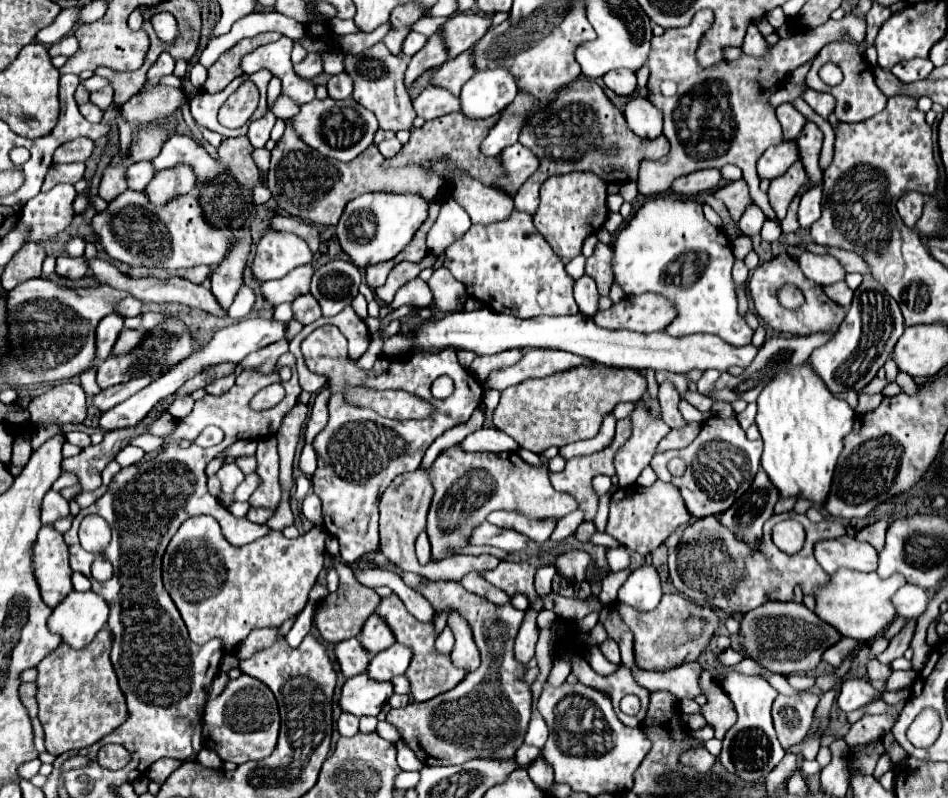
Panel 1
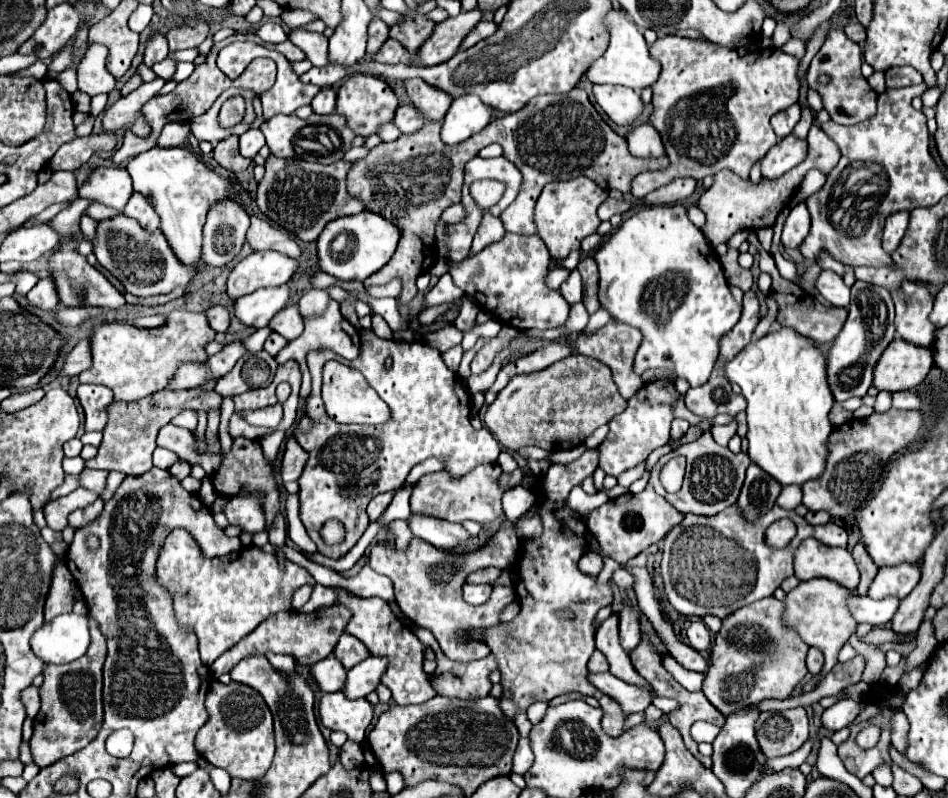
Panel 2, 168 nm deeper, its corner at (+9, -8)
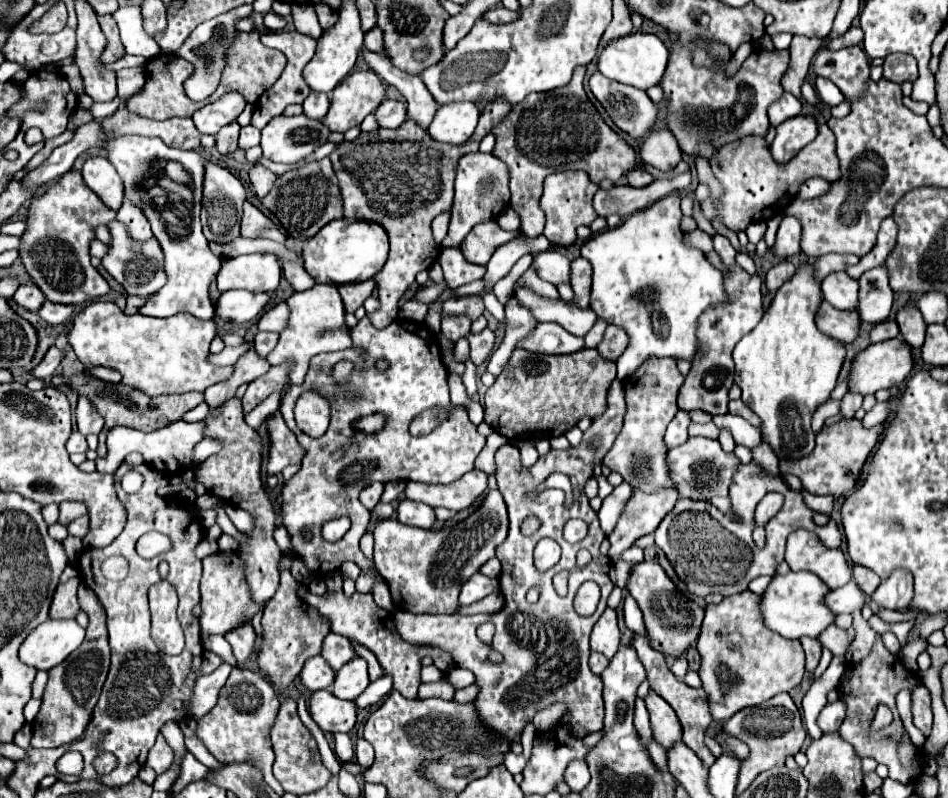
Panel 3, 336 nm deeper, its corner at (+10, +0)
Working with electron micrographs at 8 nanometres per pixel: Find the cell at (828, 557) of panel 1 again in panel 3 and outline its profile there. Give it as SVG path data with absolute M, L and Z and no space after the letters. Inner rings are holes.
M797 530L787 540L785 562L793 572L809 570L817 574L831 590L851 580L851 568L839 548L825 548L813 532Z

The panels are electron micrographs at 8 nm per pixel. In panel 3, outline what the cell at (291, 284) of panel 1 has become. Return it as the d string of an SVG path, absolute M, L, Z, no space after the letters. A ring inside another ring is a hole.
M227 290L215 302L215 314L233 324L251 322L269 302L269 294L253 294L249 290Z

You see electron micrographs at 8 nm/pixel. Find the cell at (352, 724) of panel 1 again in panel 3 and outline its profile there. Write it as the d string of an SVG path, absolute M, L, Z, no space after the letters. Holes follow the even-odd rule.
M335 734L335 754L341 762L347 762L353 758L353 742L349 738L349 734Z

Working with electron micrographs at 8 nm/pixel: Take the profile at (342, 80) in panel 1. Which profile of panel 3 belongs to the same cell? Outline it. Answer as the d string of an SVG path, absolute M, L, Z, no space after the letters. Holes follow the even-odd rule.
M311 92L303 102L303 114L311 120L323 120L327 110L329 110L329 96L327 94Z

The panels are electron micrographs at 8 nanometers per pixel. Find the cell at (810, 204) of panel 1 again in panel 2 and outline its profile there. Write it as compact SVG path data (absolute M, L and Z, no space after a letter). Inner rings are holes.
M798 204L790 210L786 224L784 224L784 232L782 232L784 248L798 248L802 240L808 236L808 230L810 230L808 208L806 204Z

